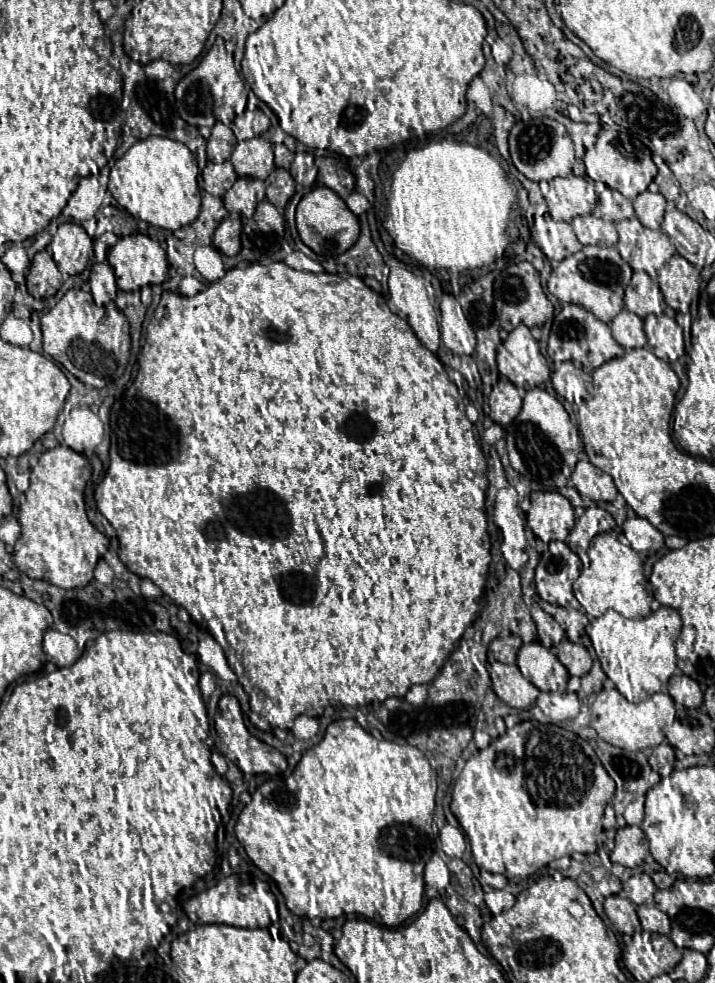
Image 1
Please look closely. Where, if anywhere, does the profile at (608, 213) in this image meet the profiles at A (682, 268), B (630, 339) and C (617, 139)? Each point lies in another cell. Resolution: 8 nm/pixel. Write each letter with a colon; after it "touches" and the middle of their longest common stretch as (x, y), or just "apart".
A: apart
B: apart
C: touches (615, 190)

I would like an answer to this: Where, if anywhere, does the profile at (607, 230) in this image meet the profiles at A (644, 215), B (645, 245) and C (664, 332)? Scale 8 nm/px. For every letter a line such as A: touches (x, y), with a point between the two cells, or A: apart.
A: apart
B: touches (617, 234)
C: apart

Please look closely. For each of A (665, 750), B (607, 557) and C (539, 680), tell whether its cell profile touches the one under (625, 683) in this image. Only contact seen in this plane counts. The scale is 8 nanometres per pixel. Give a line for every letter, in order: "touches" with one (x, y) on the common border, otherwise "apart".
A: apart
B: touches (620, 614)
C: apart

